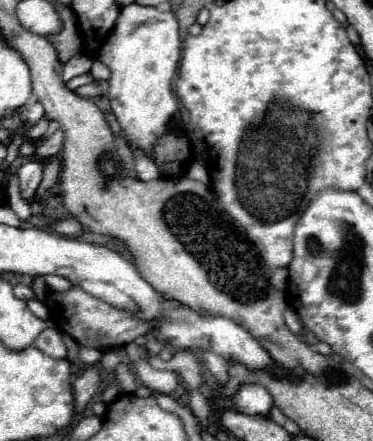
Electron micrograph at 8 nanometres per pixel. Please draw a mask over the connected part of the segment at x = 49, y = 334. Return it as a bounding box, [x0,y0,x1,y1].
[33,329,67,359]

